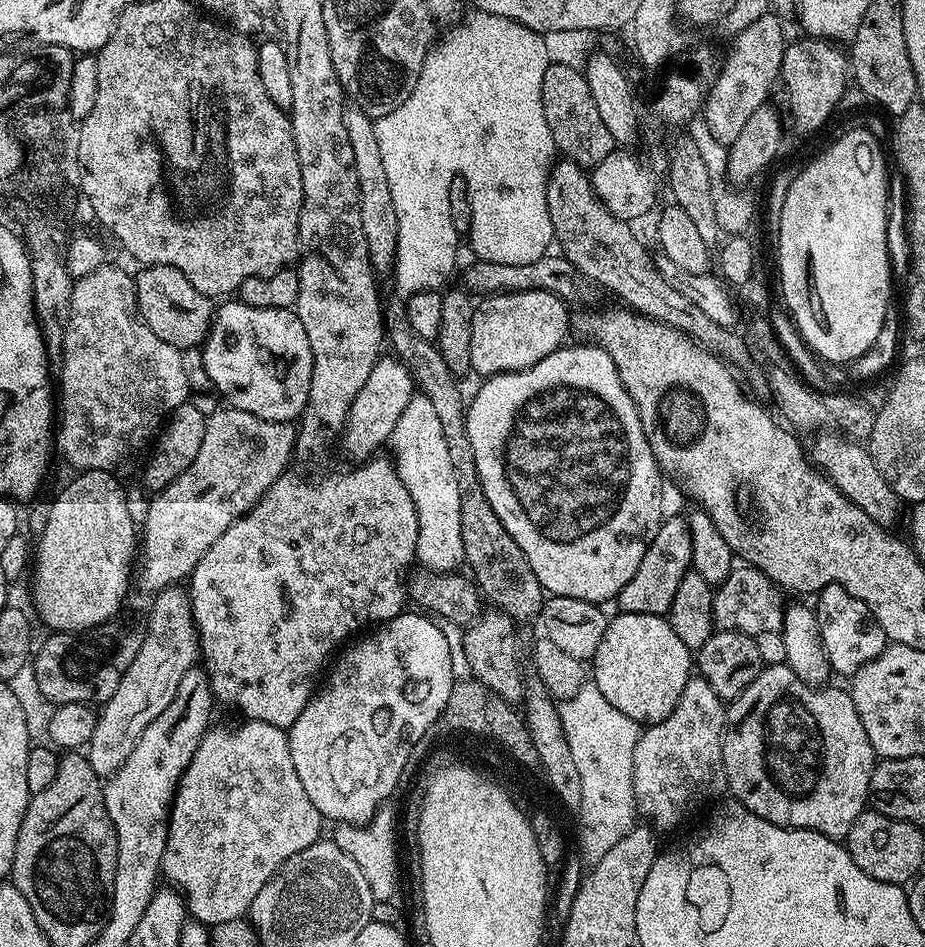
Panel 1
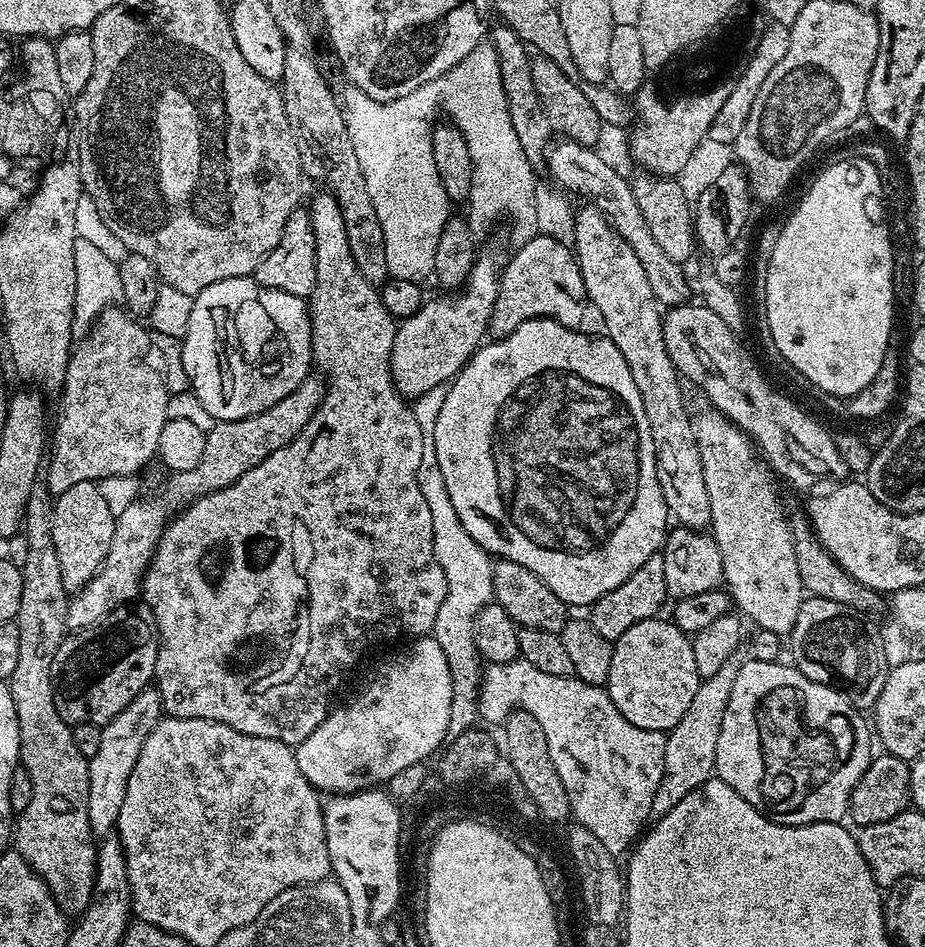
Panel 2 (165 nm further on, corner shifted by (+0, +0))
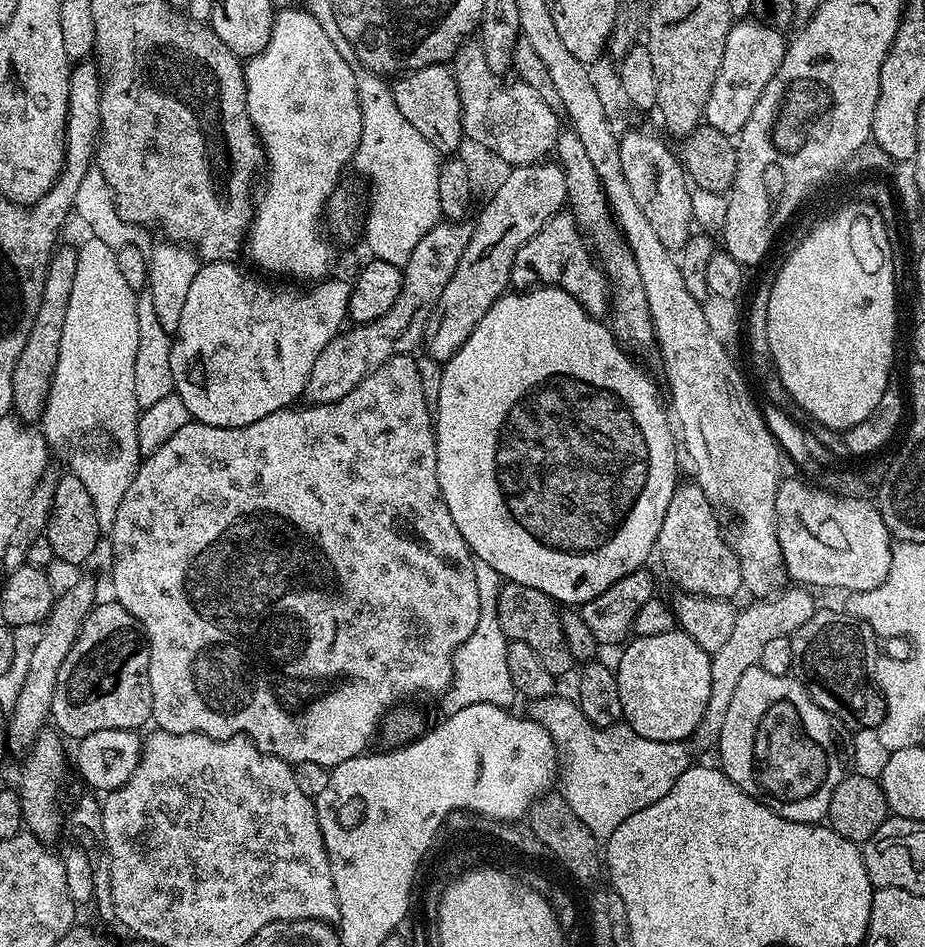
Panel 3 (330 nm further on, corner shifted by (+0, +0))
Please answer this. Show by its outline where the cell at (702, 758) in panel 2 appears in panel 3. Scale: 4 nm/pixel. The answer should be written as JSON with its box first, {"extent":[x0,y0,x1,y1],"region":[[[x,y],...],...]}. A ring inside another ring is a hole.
{"extent":[690,586,813,752],"region":[[[802,586],[785,587],[779,594],[757,599],[749,608],[741,607],[737,611],[730,638],[722,645],[722,650],[711,653],[710,702],[706,702],[706,712],[702,714],[702,720],[692,731],[690,744],[693,749],[696,747],[708,752],[719,745],[722,722],[726,722],[726,710],[730,710],[730,702],[734,698],[734,690],[742,679],[742,674],[759,665],[762,650],[773,638],[792,637],[798,626],[802,626],[802,622],[812,617],[813,611],[813,593]]]}

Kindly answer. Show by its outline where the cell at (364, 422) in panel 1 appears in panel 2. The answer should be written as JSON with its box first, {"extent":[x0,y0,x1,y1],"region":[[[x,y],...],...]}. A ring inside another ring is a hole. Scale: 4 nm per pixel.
{"extent":[390,251,506,398],"region":[[[481,251],[477,255],[463,290],[455,294],[440,294],[437,300],[425,299],[424,305],[412,316],[399,321],[394,334],[394,350],[390,354],[392,381],[405,398],[415,398],[434,390],[439,384],[455,380],[473,354],[489,335],[488,323],[500,289],[500,273],[506,256],[500,252]]]}

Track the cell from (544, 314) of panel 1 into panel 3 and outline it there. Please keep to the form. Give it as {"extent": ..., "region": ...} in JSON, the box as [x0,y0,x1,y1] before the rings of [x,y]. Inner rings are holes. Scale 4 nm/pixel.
{"extent":[512,210,602,309],"region":[[[561,210],[559,212],[554,213],[554,215],[552,215],[552,217],[549,220],[547,220],[547,222],[542,226],[542,230],[538,230],[538,234],[534,234],[533,236],[531,236],[530,239],[528,239],[527,242],[522,247],[520,247],[520,249],[518,250],[518,254],[514,258],[514,266],[512,267],[512,275],[513,275],[513,277],[519,278],[519,276],[525,276],[525,278],[528,279],[528,280],[540,279],[540,280],[536,280],[536,281],[539,281],[539,283],[541,285],[551,286],[551,287],[554,287],[554,288],[561,288],[562,290],[566,290],[566,294],[570,294],[571,296],[573,296],[575,298],[575,300],[577,302],[579,302],[580,305],[582,305],[582,307],[587,308],[587,309],[591,309],[593,307],[592,304],[596,304],[600,300],[600,280],[601,280],[601,284],[602,284],[602,272],[601,272],[601,269],[599,267],[597,267],[597,265],[594,263],[593,257],[590,255],[590,252],[589,252],[589,256],[590,257],[588,257],[588,252],[587,252],[586,249],[584,249],[584,244],[583,244],[582,241],[580,241],[580,236],[582,237],[581,229],[578,227],[577,222],[576,222],[576,218],[575,218],[575,216],[572,215],[571,211]]]}

